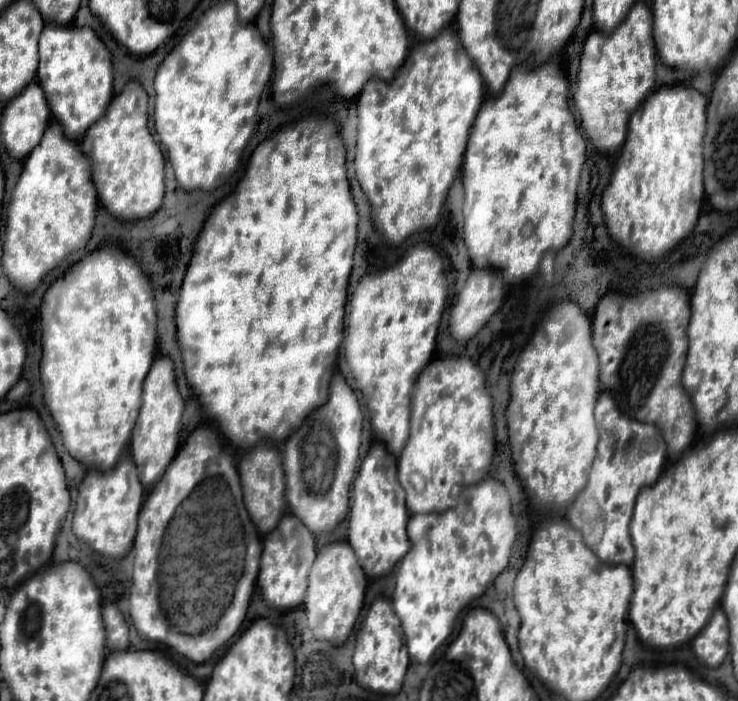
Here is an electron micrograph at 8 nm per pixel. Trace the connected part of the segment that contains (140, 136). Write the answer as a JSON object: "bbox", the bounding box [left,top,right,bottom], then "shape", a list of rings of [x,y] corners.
{"bbox":[81,81,163,219],"shape":[[[129,81],[127,87],[113,97],[109,103],[105,115],[87,129],[87,133],[81,139],[81,149],[91,155],[93,161],[93,181],[99,193],[101,203],[107,207],[111,215],[117,219],[143,219],[151,217],[159,207],[163,199],[163,153],[159,145],[153,141],[147,125],[147,93],[137,81]]]}

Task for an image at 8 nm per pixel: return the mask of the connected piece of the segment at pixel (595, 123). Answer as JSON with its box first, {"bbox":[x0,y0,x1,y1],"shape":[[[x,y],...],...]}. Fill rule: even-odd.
{"bbox":[573,1,655,153],"shape":[[[637,1],[627,17],[613,29],[613,31],[599,31],[593,29],[583,43],[583,55],[581,55],[581,67],[579,67],[579,81],[577,89],[573,93],[573,103],[581,115],[581,127],[585,129],[587,137],[593,139],[595,149],[605,153],[615,153],[623,145],[623,139],[627,135],[627,123],[631,117],[631,111],[639,107],[639,103],[649,95],[651,87],[655,85],[655,43],[653,43],[653,19],[651,9],[643,1]]]}

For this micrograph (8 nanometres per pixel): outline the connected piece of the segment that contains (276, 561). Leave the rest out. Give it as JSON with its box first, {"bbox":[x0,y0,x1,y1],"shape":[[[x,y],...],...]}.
{"bbox":[259,513,315,609],"shape":[[[285,513],[279,525],[263,539],[259,587],[269,605],[277,609],[293,609],[303,603],[307,591],[307,575],[311,563],[315,561],[315,553],[315,535],[293,513]]]}

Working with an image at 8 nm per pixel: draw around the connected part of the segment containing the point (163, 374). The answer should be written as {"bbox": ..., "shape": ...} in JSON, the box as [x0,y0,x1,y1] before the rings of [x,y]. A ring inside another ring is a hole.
{"bbox":[131,355,183,487],"shape":[[[157,355],[143,383],[143,405],[131,439],[131,455],[135,459],[135,465],[139,467],[139,477],[145,487],[151,487],[161,479],[163,471],[177,453],[181,415],[183,415],[183,399],[177,391],[173,361],[165,355]]]}

